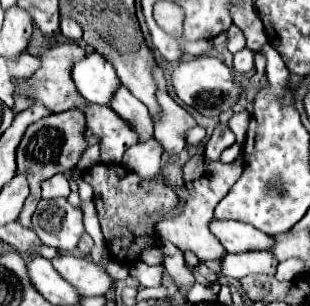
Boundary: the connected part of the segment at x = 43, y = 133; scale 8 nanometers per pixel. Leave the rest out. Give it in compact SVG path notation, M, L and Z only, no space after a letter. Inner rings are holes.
M65 110L59 114L49 114L37 122L33 122L27 132L21 138L21 144L17 146L17 172L27 176L31 194L21 210L19 222L27 228L31 228L31 216L35 212L37 200L41 200L41 184L55 176L55 174L67 174L75 168L77 160L85 152L85 116L81 110Z

